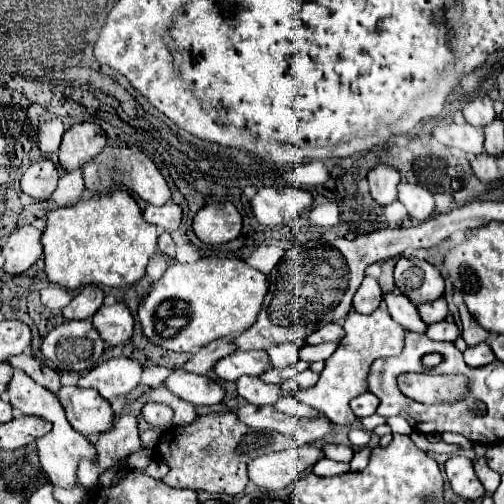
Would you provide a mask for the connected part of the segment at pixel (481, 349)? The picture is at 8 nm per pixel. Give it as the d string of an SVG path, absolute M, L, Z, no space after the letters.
M480 343L476 347L470 347L464 351L464 361L470 365L470 367L480 367L480 365L486 365L486 363L492 363L496 357L490 349L488 343Z

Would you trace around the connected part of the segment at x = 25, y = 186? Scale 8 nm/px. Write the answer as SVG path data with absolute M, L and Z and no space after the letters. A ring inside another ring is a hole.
M40 159L24 173L20 185L22 191L34 201L46 201L58 185L58 171L50 159Z

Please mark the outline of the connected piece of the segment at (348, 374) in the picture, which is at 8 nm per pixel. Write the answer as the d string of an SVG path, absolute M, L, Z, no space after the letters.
M376 309L370 315L360 315L360 313L352 311L344 321L344 329L346 329L346 337L338 343L334 355L326 361L320 381L312 389L298 393L298 397L304 403L316 407L320 413L324 411L324 415L336 425L352 425L354 423L350 401L356 395L362 395L364 391L368 391L370 365L378 357L398 355L404 349L404 333L406 333L384 309Z

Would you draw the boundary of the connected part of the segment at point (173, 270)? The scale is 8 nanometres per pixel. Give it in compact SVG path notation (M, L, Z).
M204 257L196 263L172 263L140 301L138 317L144 335L158 347L196 353L220 337L236 337L256 323L268 283L264 273L242 259Z

